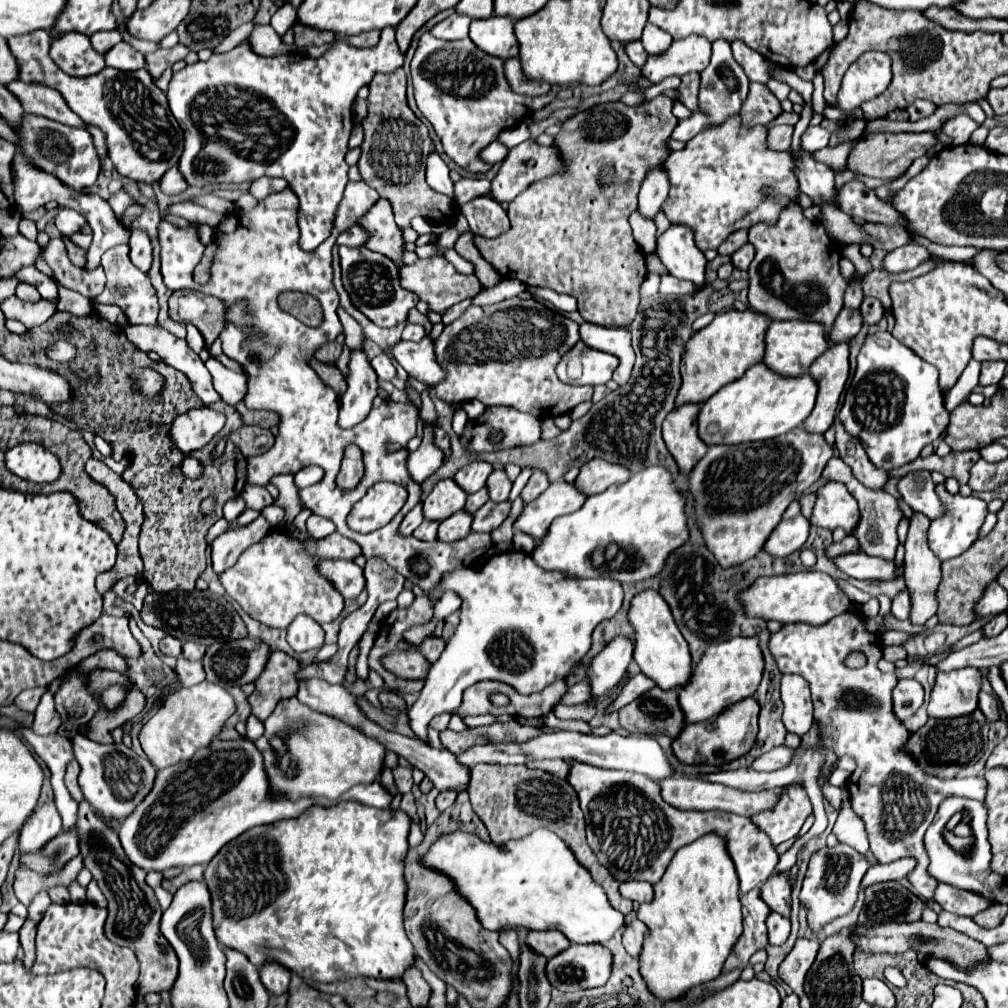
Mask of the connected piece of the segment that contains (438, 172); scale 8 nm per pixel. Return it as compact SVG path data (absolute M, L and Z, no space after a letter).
M437 152L429 154L429 160L427 160L427 184L437 192L447 194L451 200L455 198L453 182L449 178L449 168L441 160L441 156L437 156Z

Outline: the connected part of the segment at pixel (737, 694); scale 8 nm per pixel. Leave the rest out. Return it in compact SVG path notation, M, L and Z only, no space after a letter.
M737 636L719 644L713 644L695 666L693 676L685 688L679 690L679 704L689 724L709 720L727 706L755 694L765 670L765 660L759 648L759 640L753 636Z

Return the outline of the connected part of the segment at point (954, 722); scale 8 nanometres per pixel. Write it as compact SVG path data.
M981 710L951 720L929 718L925 726L921 726L917 732L909 736L909 742L903 748L907 750L907 754L913 756L921 770L925 770L925 774L935 778L955 778L965 766L973 764L977 758L985 754L987 732L989 724Z

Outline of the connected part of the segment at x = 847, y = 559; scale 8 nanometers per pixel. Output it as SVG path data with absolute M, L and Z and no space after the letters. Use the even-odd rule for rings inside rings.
M863 552L841 554L833 558L833 562L841 572L857 580L893 580L895 576L901 576L901 570L897 572L893 562L865 556Z

